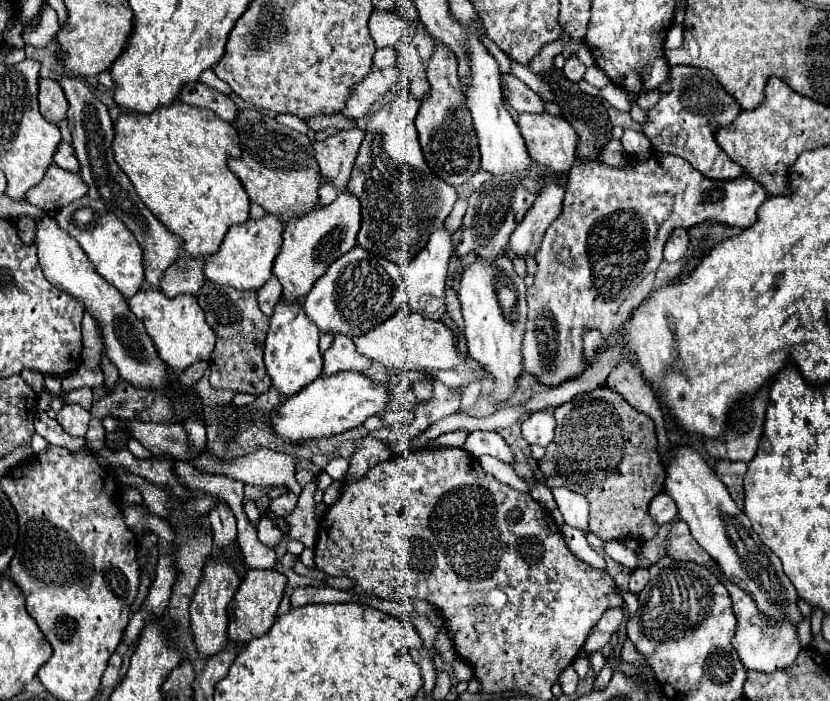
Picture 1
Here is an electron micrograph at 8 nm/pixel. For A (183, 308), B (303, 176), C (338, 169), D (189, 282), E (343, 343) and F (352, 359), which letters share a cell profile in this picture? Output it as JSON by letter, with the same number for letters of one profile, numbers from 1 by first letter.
{"A":1,"B":2,"C":3,"D":4,"E":5,"F":5}

